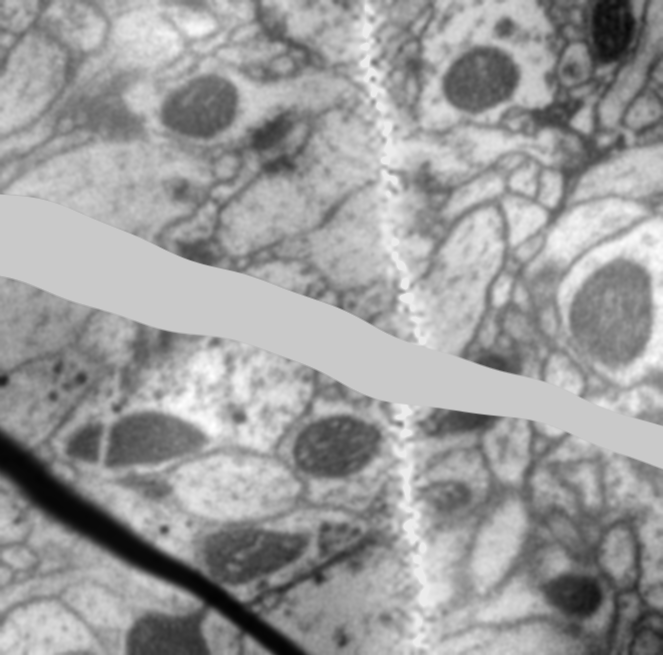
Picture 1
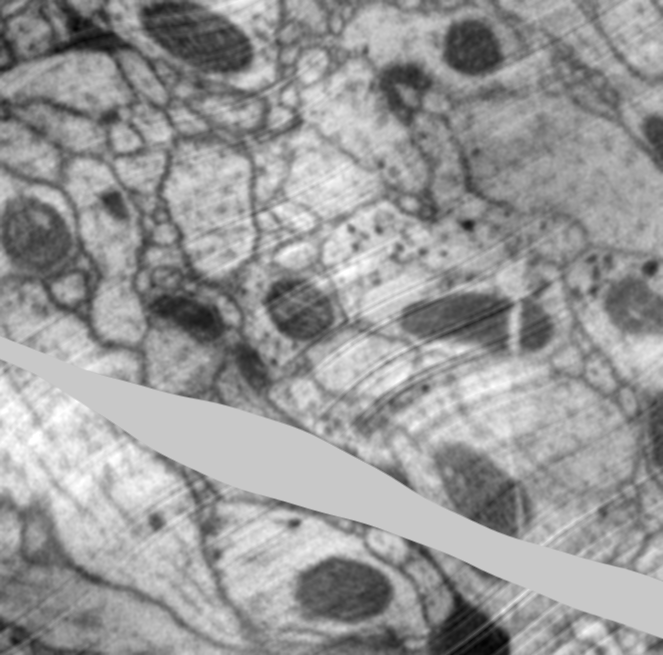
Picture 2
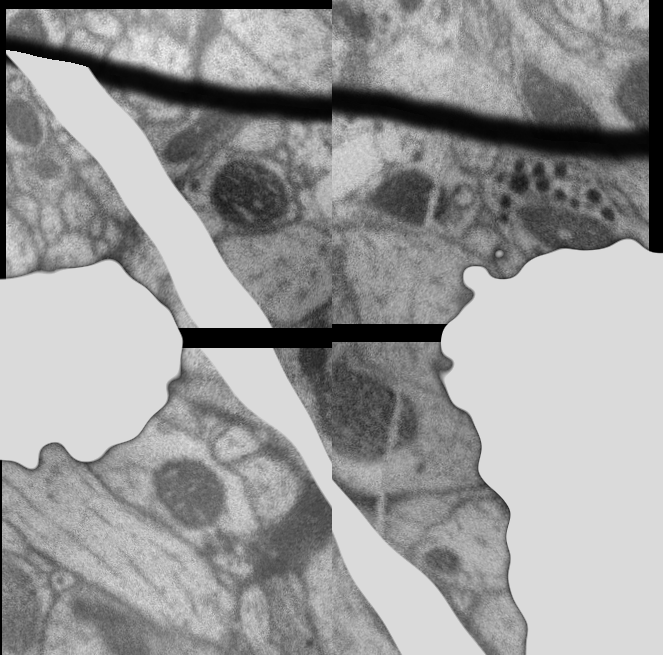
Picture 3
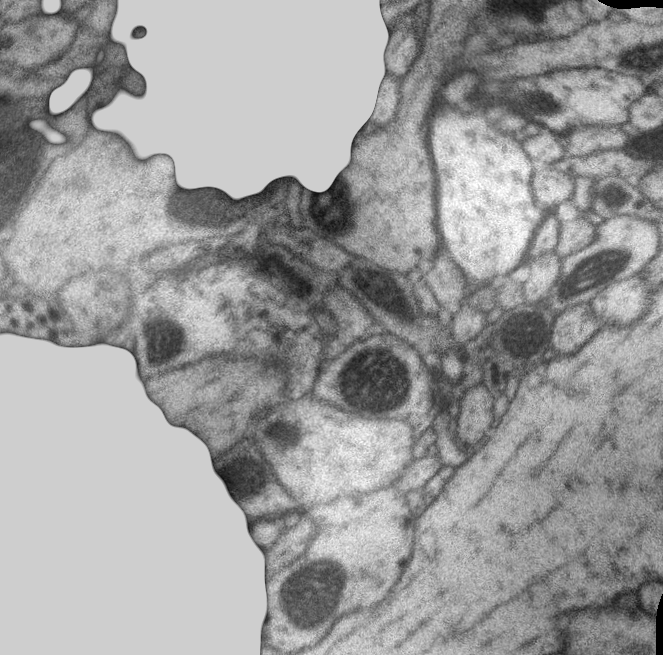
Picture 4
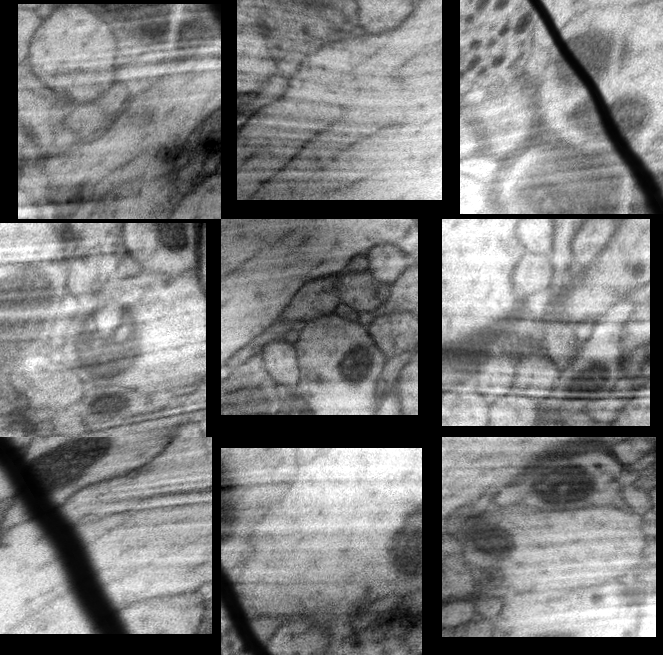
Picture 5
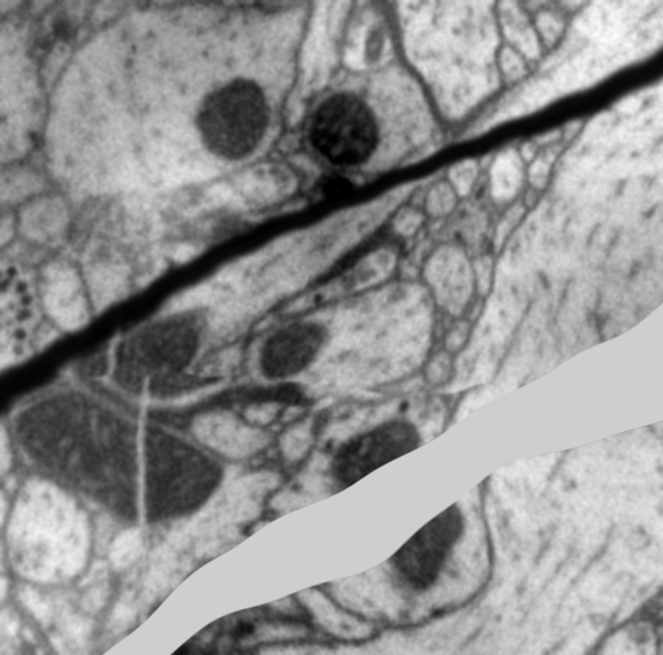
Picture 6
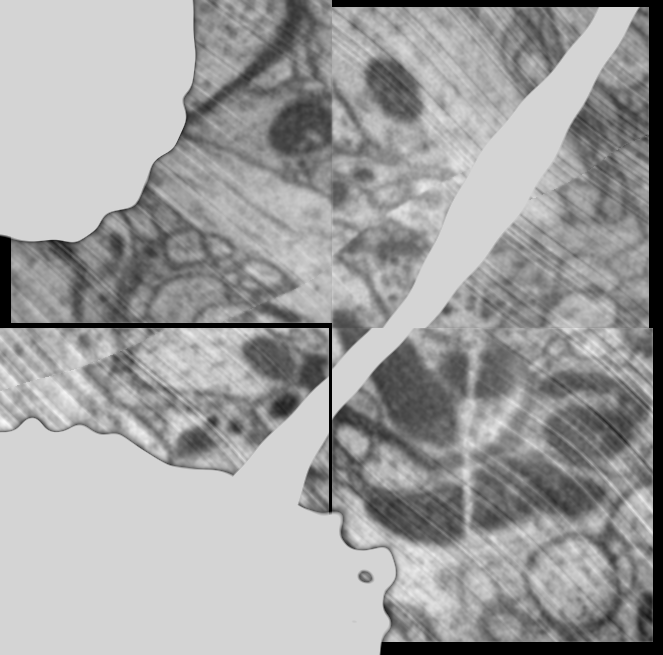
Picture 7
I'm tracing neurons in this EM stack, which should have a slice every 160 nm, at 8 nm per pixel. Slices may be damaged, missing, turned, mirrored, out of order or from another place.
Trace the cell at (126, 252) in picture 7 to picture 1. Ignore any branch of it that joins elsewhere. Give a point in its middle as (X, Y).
(525, 219)

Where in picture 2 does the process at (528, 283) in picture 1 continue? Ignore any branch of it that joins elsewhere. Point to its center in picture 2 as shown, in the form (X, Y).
(6, 142)

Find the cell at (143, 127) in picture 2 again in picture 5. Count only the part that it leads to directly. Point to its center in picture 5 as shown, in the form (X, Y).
(534, 274)

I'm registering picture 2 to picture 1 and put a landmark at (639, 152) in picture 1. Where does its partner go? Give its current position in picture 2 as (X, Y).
(24, 78)

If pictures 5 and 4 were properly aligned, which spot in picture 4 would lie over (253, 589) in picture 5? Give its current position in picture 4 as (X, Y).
(36, 258)

